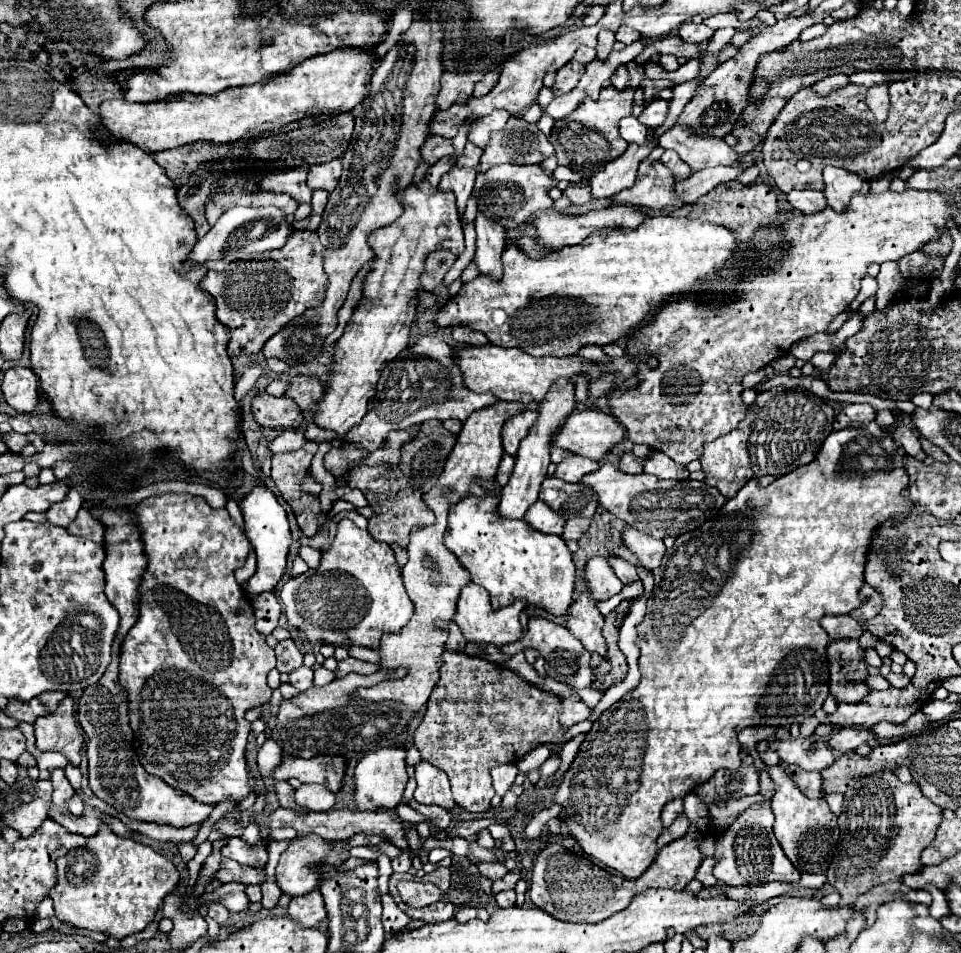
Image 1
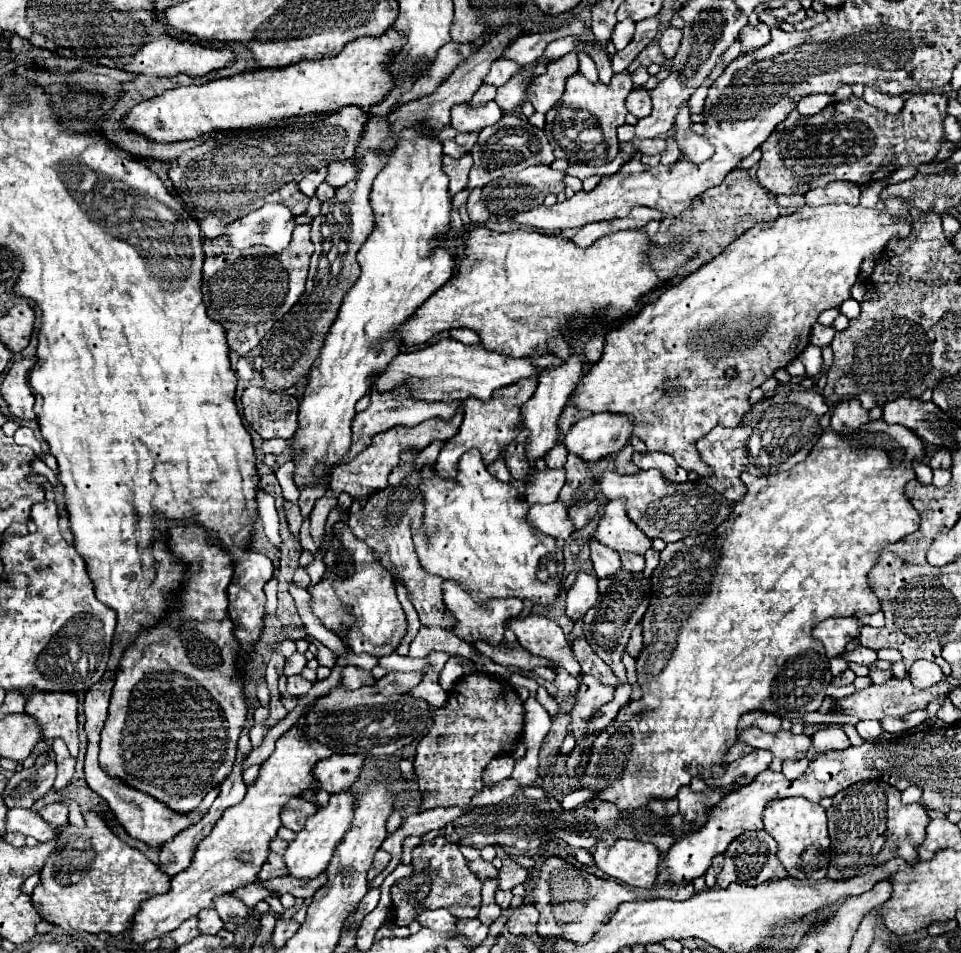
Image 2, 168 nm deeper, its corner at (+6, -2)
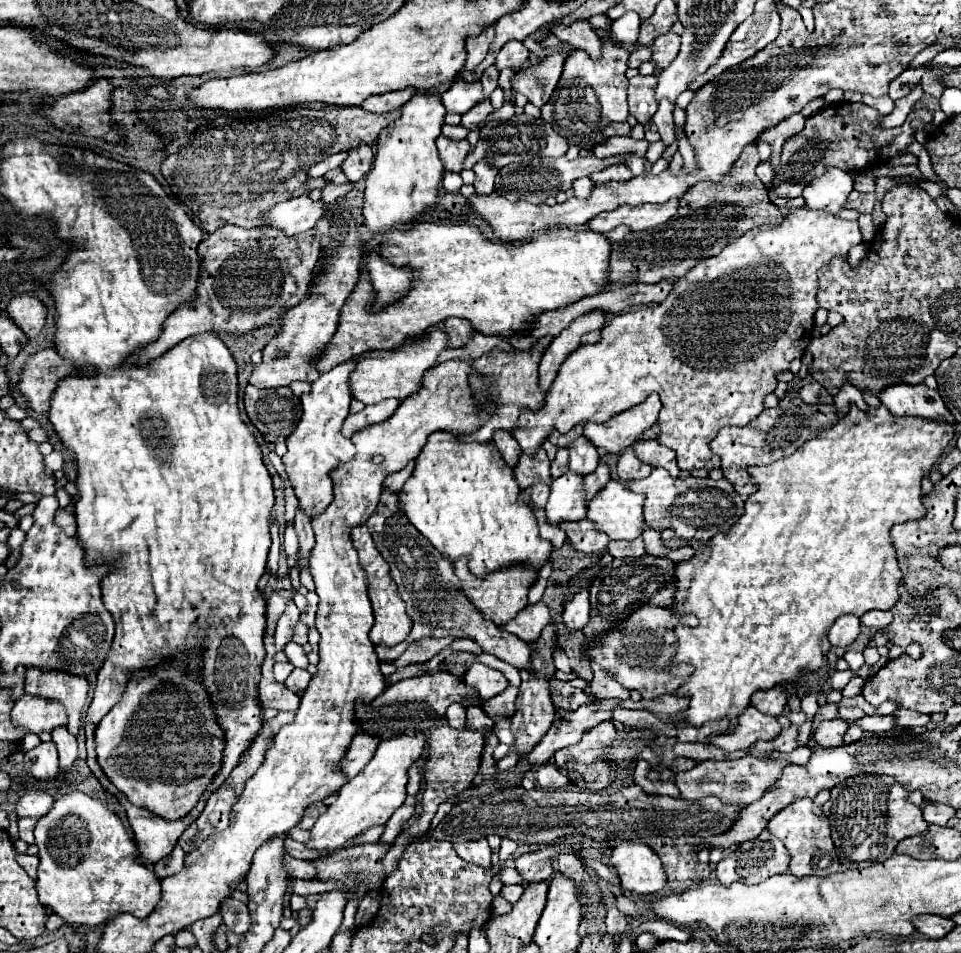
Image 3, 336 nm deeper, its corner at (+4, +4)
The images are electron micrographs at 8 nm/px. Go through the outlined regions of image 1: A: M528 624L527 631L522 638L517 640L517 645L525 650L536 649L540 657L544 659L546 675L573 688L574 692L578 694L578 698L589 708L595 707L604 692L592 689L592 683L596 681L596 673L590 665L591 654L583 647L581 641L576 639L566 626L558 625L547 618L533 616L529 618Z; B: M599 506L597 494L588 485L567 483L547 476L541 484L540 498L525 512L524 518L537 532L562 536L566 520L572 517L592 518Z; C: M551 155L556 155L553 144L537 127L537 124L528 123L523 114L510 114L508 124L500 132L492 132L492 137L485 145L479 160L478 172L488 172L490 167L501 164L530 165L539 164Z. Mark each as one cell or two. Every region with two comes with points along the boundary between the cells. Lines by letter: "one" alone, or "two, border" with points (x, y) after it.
A: one
B: two, border (539, 499), (543, 500), (565, 520)
C: one

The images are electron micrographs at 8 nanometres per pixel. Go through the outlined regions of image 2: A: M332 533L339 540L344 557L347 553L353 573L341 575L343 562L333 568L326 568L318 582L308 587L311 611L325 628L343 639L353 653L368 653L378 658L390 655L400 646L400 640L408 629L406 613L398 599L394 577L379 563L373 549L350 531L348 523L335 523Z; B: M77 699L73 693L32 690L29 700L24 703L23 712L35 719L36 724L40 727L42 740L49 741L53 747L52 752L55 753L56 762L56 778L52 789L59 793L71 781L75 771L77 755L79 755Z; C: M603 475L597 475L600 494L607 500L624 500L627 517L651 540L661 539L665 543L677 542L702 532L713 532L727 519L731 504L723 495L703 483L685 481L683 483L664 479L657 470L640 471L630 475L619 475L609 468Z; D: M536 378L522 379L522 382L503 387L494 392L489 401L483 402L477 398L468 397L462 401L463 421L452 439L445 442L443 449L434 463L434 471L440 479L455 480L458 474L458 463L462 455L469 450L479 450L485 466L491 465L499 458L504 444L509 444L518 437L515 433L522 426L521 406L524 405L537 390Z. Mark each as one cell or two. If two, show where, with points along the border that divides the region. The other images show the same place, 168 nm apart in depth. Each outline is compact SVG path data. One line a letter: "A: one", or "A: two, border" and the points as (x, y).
A: one
B: two, border (49, 741), (60, 738), (66, 744), (68, 752), (75, 760)
C: one
D: one

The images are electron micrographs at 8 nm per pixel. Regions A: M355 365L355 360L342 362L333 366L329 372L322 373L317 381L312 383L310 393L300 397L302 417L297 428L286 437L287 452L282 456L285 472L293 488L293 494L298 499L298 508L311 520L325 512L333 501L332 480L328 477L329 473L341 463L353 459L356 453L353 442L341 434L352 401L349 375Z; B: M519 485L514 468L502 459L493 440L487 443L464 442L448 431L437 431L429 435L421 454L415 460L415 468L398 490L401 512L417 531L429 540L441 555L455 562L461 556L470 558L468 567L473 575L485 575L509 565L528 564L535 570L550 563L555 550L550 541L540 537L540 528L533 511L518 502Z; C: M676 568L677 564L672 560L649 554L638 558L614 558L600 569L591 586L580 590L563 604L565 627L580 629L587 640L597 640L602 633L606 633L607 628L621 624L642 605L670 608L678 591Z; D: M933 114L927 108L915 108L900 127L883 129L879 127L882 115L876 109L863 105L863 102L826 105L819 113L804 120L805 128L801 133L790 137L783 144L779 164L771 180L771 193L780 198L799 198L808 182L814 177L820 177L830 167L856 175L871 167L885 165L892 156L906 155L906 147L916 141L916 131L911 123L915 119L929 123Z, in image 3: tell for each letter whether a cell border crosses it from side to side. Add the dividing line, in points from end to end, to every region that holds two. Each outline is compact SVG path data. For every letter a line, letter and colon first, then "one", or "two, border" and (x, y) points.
A: one
B: one
C: two, border (588, 588), (589, 620), (582, 629)
D: one

